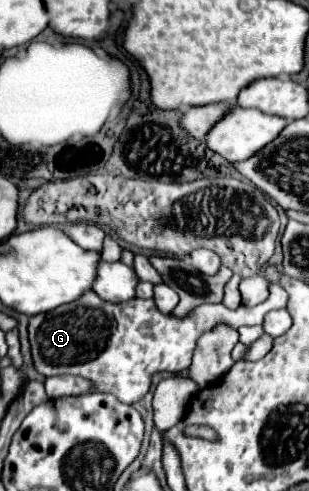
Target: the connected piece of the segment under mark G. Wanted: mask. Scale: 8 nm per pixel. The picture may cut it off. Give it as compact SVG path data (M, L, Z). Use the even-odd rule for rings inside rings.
M271 284L269 298L257 306L249 308L241 304L235 310L227 310L223 304L203 304L187 318L177 320L169 314L159 314L153 300L133 298L121 306L99 300L95 292L85 292L83 298L29 320L33 364L43 376L81 376L95 386L93 392L109 392L123 404L135 404L149 392L155 372L173 374L191 364L195 342L203 330L219 322L235 328L261 324L269 310L285 308L287 298L287 292L279 284Z

